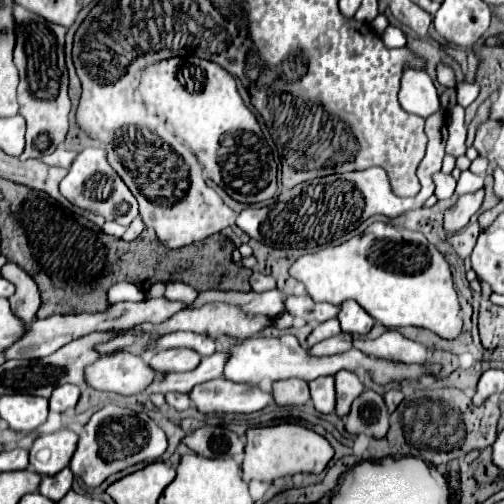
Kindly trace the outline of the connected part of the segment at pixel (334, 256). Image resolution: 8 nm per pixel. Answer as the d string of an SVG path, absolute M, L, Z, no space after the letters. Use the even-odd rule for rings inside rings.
M373 222L361 236L299 256L289 274L305 284L315 302L339 306L351 298L385 328L423 326L443 338L455 338L463 326L449 264L421 232Z

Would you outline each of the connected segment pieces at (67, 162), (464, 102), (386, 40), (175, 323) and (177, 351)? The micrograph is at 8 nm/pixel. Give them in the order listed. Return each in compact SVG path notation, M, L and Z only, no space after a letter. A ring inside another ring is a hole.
M59 148L59 150L55 150L53 154L49 154L49 156L45 156L43 158L43 162L45 164L49 164L49 166L63 166L63 168L69 168L71 166L71 162L75 160L75 152L71 152L71 150L65 150L65 148Z
M459 84L457 86L457 104L461 108L467 108L475 100L477 92L479 92L477 84Z
M389 26L389 28L383 32L381 40L383 40L383 44L385 44L387 48L403 48L403 46L405 46L405 34L403 34L399 28L395 28L395 26Z
M207 304L195 310L183 308L163 324L141 324L137 330L159 332L161 336L175 330L193 330L193 332L205 332L213 338L217 338L219 334L249 338L269 324L273 324L271 318L247 316L233 304Z
M169 348L169 350L161 350L157 352L149 366L155 368L157 372L187 372L191 368L197 368L201 356L197 352L193 352L191 348Z

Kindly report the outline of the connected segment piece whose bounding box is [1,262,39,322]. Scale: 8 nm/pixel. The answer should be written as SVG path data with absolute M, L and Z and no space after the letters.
M7 262L3 268L3 278L13 282L17 286L17 292L9 298L11 310L15 316L19 316L23 322L31 322L35 318L35 312L39 310L39 288L37 284L13 262Z

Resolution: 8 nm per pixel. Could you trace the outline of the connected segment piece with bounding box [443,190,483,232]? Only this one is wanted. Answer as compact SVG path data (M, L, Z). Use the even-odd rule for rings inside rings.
M483 190L459 196L459 200L451 208L445 210L445 216L443 216L445 232L457 232L465 228L469 218L479 210L481 202L483 202Z

